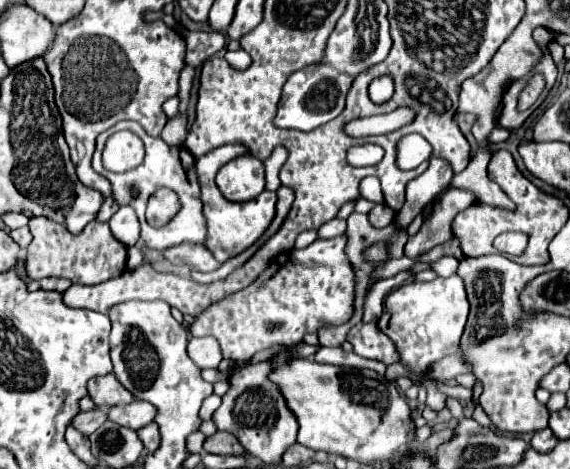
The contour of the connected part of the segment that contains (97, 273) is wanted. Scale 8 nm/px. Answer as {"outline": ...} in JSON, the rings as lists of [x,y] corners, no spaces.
{"outline":[[[45,217],[29,219],[29,231],[33,235],[31,245],[27,247],[25,267],[29,279],[43,277],[65,277],[73,283],[81,285],[97,285],[111,277],[117,277],[125,271],[125,245],[119,245],[115,237],[111,237],[109,225],[91,221],[79,235],[67,233],[63,225],[53,225],[53,221]]]}

